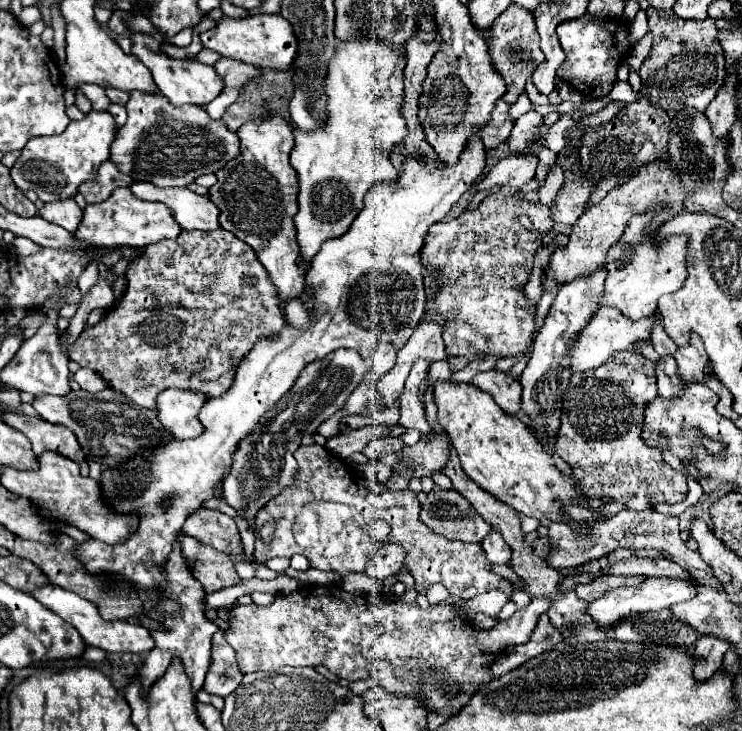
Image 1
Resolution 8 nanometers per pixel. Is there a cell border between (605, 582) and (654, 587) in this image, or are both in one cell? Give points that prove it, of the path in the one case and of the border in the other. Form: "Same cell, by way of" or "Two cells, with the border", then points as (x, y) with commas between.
Two cells, with the border (589, 602), (604, 596), (605, 592), (608, 592), (610, 589), (643, 583), (645, 578)

